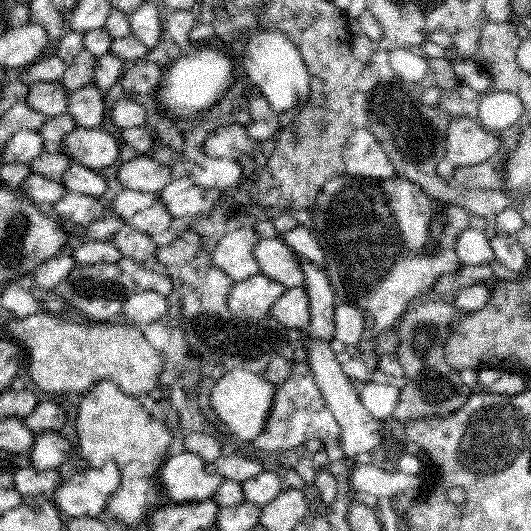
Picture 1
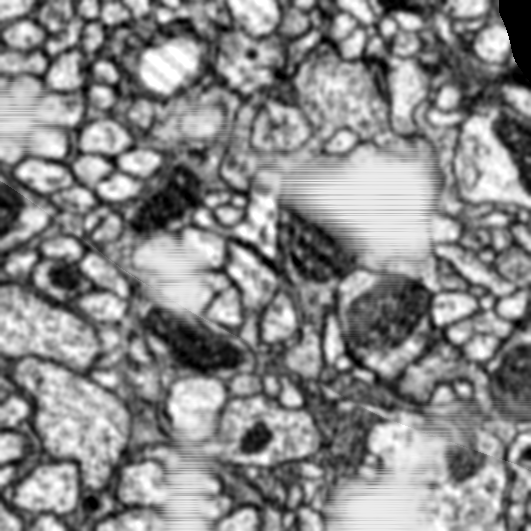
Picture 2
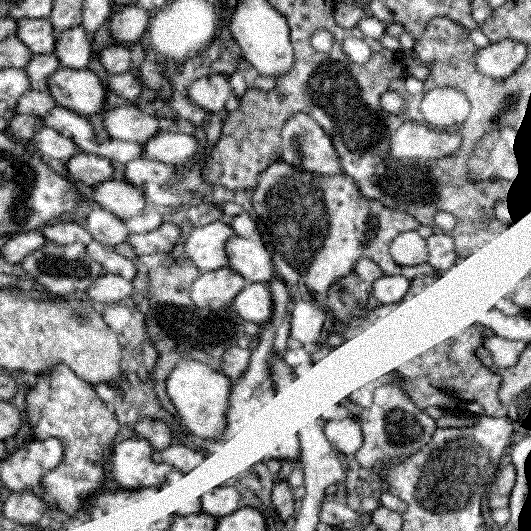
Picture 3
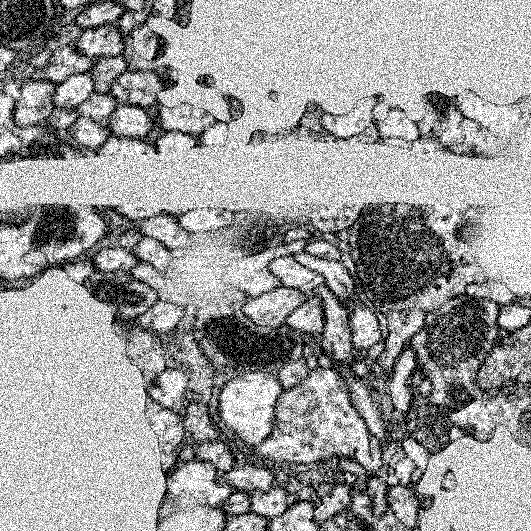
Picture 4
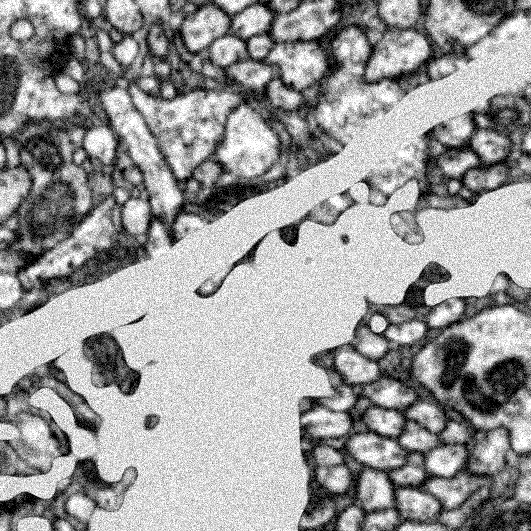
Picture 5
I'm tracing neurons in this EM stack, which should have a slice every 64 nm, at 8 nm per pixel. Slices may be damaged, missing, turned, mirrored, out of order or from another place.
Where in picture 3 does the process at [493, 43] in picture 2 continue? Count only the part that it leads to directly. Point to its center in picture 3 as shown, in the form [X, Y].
[500, 59]

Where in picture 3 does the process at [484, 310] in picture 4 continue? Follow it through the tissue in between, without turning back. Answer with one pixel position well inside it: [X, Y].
[396, 427]

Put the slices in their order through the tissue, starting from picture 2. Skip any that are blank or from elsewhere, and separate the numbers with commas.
2, 4, 5, 1, 3

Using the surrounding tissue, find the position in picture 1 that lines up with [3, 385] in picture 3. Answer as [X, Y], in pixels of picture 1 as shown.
[55, 414]

